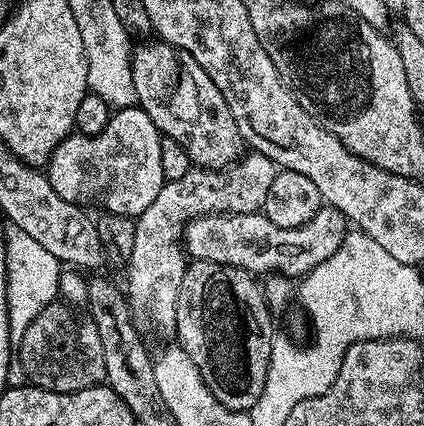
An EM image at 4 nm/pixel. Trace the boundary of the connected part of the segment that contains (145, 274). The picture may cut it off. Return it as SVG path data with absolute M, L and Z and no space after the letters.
M251 150L227 168L192 166L185 178L168 180L161 194L153 198L149 210L135 220L133 250L127 264L125 293L131 311L140 321L148 320L155 328L175 327L175 311L179 287L189 263L181 243L183 230L190 220L209 216L212 212L258 212L266 205L269 186L277 166L265 154Z

